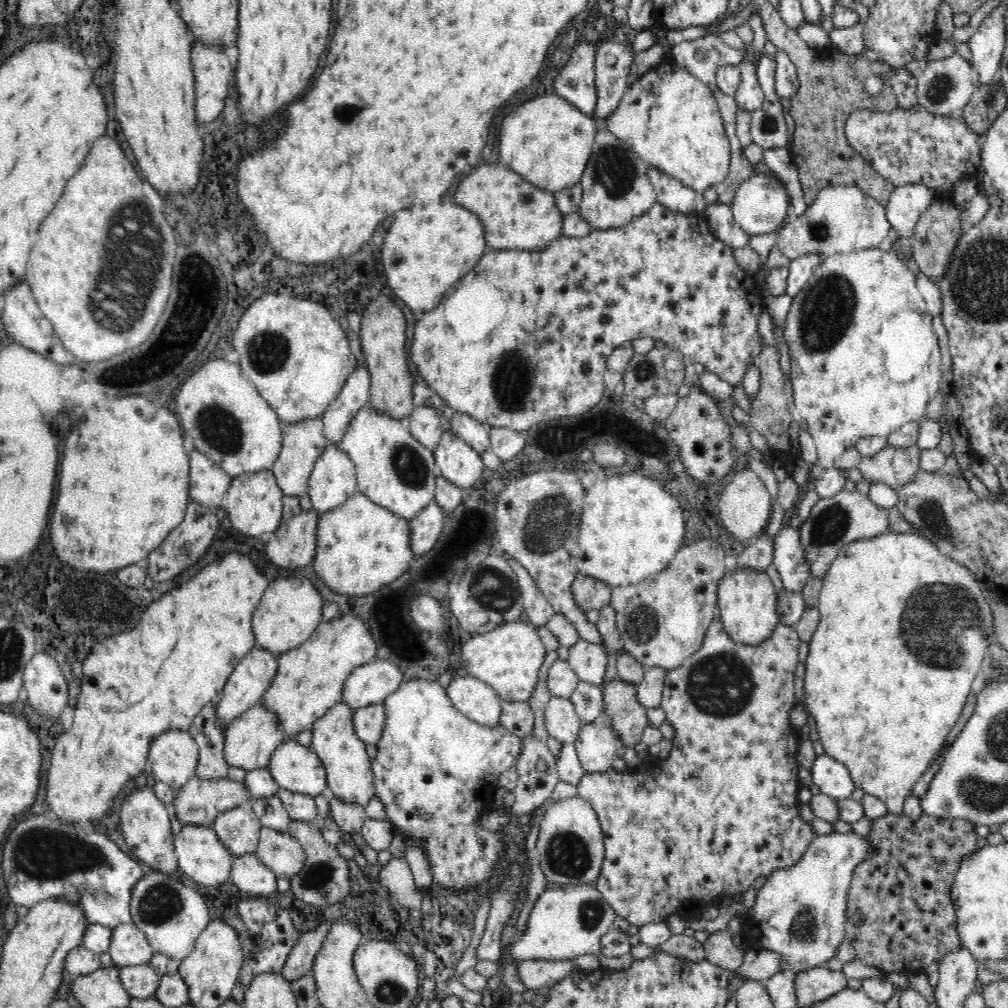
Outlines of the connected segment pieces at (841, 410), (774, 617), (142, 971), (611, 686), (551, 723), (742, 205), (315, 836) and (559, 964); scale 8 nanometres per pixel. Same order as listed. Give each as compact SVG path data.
M869 248L869 249L857 249L852 252L833 252L830 256L823 256L823 260L813 269L812 274L808 277L806 284L800 289L799 293L796 293L796 296L793 296L791 307L787 313L787 317L785 318L784 328L781 329L781 332L784 333L784 341L785 344L788 345L788 355L790 356L790 373L791 373L791 383L792 389L794 390L794 404L796 405L796 409L800 416L804 420L806 420L807 431L811 434L817 448L818 460L816 463L812 465L812 472L810 472L810 478L803 484L803 490L815 490L816 483L819 483L821 479L823 479L824 474L830 468L833 467L835 461L838 458L838 455L847 449L854 448L856 442L860 440L860 438L873 437L873 436L883 436L887 437L889 434L892 434L894 431L898 431L902 426L912 422L919 421L920 418L926 416L926 408L929 403L930 398L933 397L936 393L939 392L940 381L942 380L942 370L940 370L941 365L941 354L940 348L938 345L938 338L935 334L935 331L932 328L932 314L928 311L928 306L926 305L926 301L922 297L920 291L916 287L916 277L915 274L912 273L908 269L908 265L906 261L896 252L889 250L885 251L881 248Z
M730 565L717 584L717 618L725 631L739 643L758 645L766 640L780 622L777 591L763 570Z
M149 964L129 965L126 968L118 968L117 972L125 991L131 998L155 998L160 976Z
M619 678L603 682L603 717L607 719L620 744L633 747L641 741L648 717L641 702L638 702L635 686Z
M551 696L544 711L544 724L549 736L563 744L574 743L582 726L569 698Z
M754 173L750 178L741 182L730 204L736 223L749 235L776 232L782 226L786 214L790 213L787 187L776 177L770 177L764 173Z
M293 821L288 833L298 841L304 850L304 867L290 879L291 890L300 901L313 907L327 906L344 900L351 889L349 864L337 851L336 846L328 844L322 835L319 822Z
M570 960L517 964L518 976L527 990L536 990L562 980L574 968L576 964Z

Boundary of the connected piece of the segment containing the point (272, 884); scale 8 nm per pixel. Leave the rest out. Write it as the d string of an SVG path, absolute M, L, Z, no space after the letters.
M256 855L234 857L229 878L250 897L268 898L278 890L278 878Z

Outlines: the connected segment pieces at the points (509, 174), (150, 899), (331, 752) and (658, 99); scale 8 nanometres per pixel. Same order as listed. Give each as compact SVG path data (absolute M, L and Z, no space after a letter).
M480 166L458 184L454 198L456 204L480 219L489 250L541 250L562 235L563 215L553 193L526 182L510 167Z
M156 870L145 875L134 886L129 911L131 922L145 934L153 952L178 960L191 954L195 942L212 920L204 898L196 890Z
M342 702L335 704L328 712L313 722L311 749L325 768L325 784L335 798L345 804L368 805L373 797L373 774L370 759L365 751L365 742L353 730L353 709Z
M674 58L662 59L641 77L629 82L618 108L607 118L603 127L627 142L648 168L657 168L696 192L703 193L706 188L723 181L728 174L732 148L716 99L709 86L692 76Z

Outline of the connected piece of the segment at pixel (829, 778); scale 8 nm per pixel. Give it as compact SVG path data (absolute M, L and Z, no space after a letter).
M826 753L817 756L811 771L812 782L821 792L834 799L850 799L856 787L847 768Z

